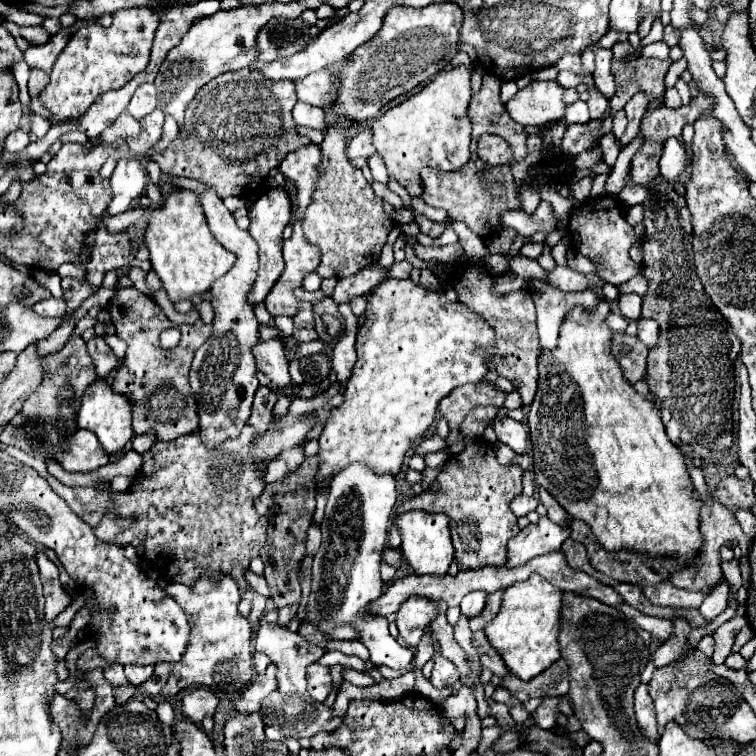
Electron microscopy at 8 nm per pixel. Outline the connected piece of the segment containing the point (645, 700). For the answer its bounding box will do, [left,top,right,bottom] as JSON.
[634,684,658,740]

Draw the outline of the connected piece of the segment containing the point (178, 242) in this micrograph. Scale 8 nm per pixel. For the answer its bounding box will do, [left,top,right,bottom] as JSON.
[144,190,236,304]

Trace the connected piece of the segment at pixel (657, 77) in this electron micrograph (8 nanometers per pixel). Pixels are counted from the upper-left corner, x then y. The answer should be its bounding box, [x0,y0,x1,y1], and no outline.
[610,41,672,114]

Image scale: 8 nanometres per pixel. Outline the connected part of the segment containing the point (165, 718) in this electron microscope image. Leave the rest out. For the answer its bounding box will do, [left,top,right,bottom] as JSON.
[156,700,174,726]

